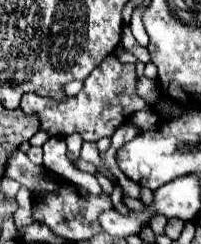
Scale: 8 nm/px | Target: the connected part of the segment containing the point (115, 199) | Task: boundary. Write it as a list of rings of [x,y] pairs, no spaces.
[[[117,184],[113,185],[113,191],[111,194],[111,200],[113,207],[121,214],[127,214],[130,210],[122,204],[123,191]]]

